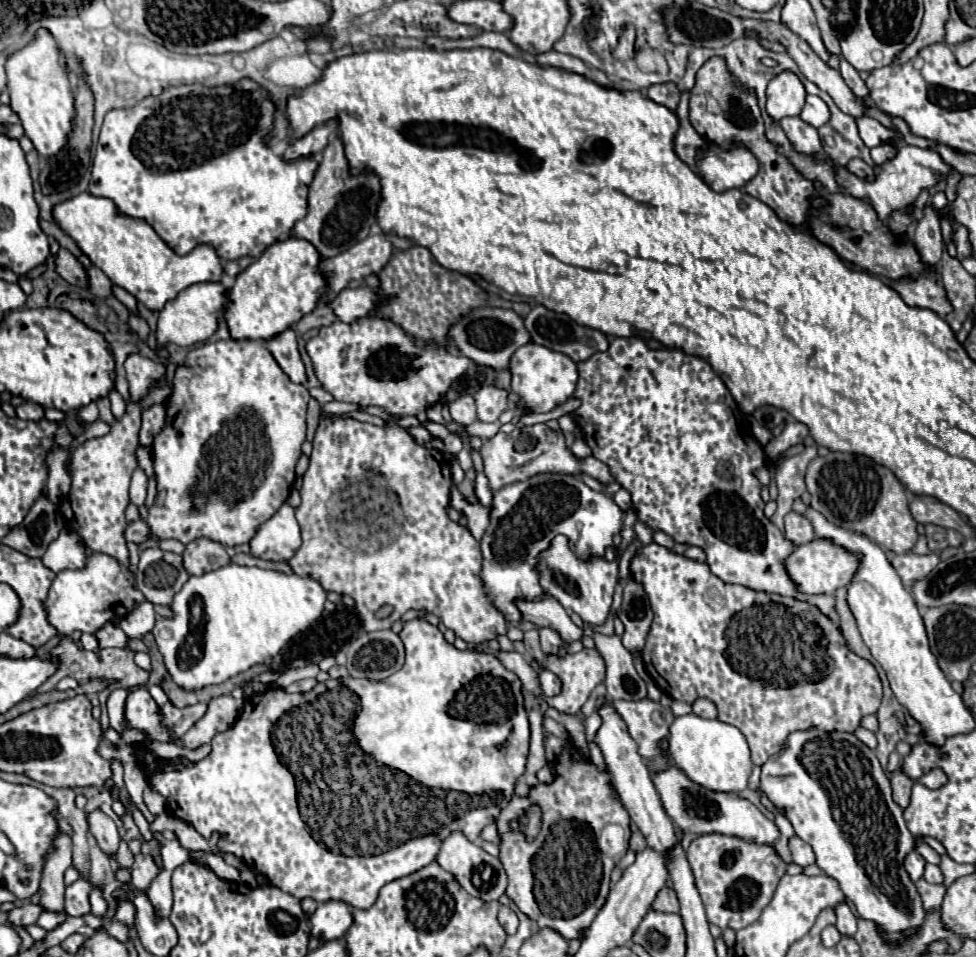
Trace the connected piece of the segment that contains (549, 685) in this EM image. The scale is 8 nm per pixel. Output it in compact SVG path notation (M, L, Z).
M547 669L539 673L539 683L541 683L541 689L543 689L543 693L547 697L553 697L553 695L557 695L561 691L561 681L557 679L555 673L551 673Z

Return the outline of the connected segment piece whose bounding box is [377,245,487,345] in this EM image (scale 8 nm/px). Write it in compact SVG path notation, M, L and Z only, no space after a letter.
M409 247L407 251L395 251L391 261L381 271L381 293L395 295L395 299L387 301L377 317L391 319L393 323L401 325L405 333L413 335L419 345L425 341L437 341L439 345L445 343L447 329L461 319L473 307L485 305L487 293L475 285L467 275L453 273L437 265L431 253L425 247Z

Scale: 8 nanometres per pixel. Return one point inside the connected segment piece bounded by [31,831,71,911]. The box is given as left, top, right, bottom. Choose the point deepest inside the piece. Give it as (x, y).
(50, 896)

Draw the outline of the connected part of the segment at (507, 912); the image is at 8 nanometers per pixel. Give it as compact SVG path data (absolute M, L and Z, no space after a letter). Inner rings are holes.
M501 905L501 909L499 909L499 923L501 923L501 927L507 931L507 935L513 935L513 933L517 931L519 919L517 919L517 915L515 915L509 907Z

